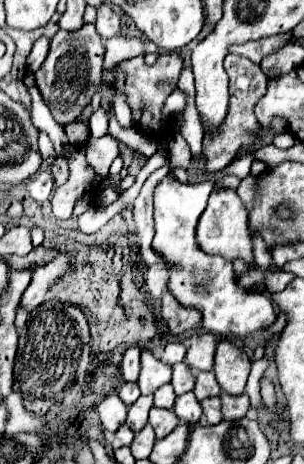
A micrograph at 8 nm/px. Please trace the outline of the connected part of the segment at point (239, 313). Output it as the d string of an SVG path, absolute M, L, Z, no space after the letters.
M162 179L154 191L156 235L152 249L166 261L170 281L168 289L182 307L194 307L202 313L202 329L220 337L250 337L268 329L276 321L274 303L266 293L242 289L232 263L224 257L208 255L196 241L196 223L206 209L206 201L214 189L214 181L190 185L176 179Z

